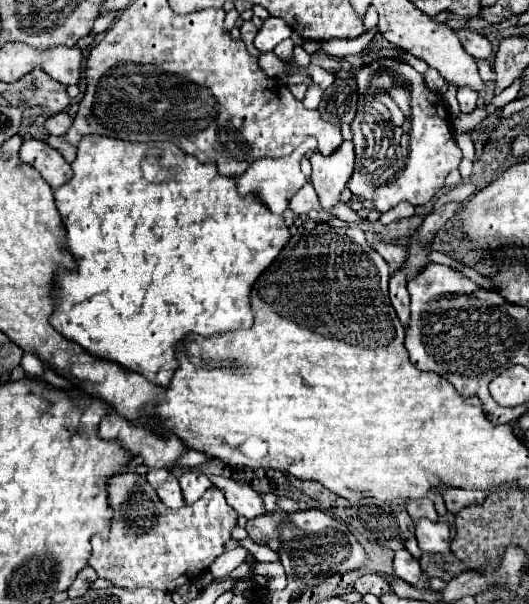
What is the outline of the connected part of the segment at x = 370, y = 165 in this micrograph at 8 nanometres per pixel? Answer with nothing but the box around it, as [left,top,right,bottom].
[347,56,463,212]

